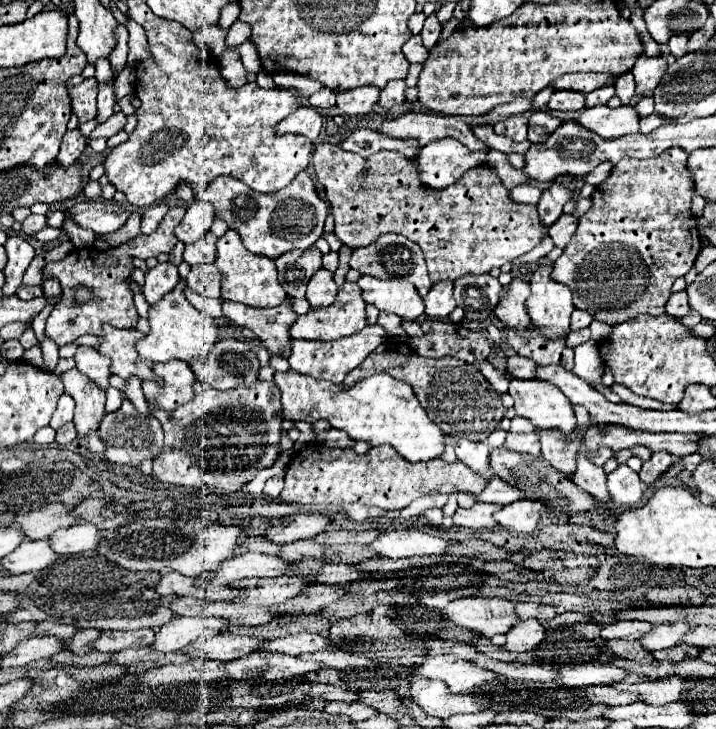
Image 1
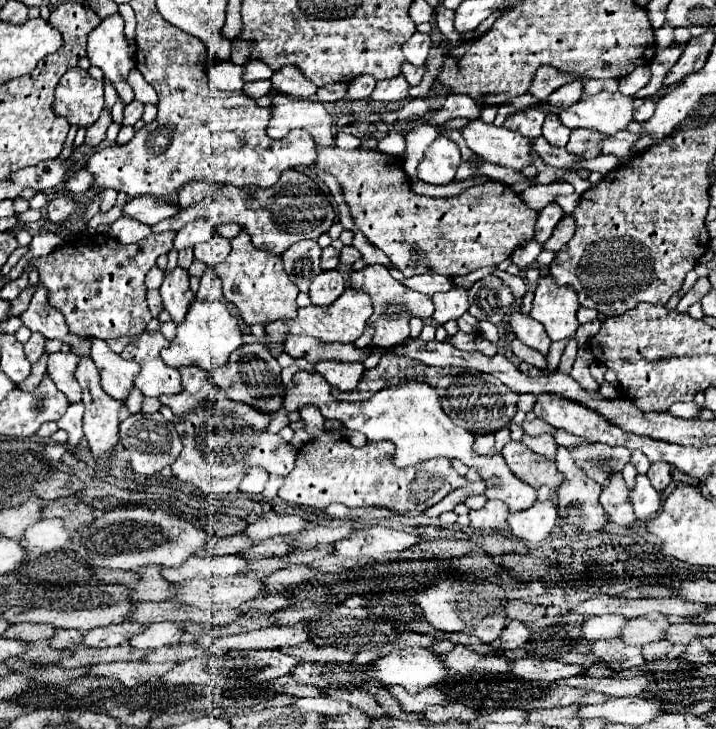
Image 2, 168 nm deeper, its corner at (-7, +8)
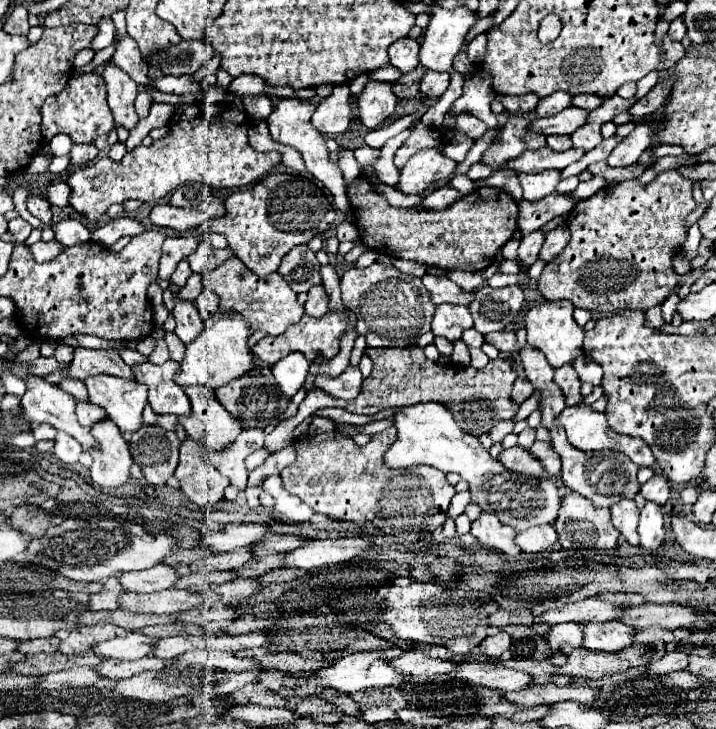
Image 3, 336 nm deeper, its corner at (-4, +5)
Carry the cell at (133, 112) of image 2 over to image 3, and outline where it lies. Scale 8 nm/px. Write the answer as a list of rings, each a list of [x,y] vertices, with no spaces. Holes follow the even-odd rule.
[[[138,92],[138,98],[136,98],[136,114],[138,114],[140,120],[148,116],[150,104],[152,104],[152,98],[146,92]]]

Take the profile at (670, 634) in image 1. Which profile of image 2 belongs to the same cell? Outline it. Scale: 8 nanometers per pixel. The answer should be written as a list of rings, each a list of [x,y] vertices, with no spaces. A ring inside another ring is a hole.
[[[651,613],[645,617],[635,617],[629,619],[627,625],[623,627],[623,631],[619,633],[619,637],[627,643],[627,645],[647,645],[653,641],[663,639],[665,629],[669,627],[669,621],[665,615],[661,613]]]

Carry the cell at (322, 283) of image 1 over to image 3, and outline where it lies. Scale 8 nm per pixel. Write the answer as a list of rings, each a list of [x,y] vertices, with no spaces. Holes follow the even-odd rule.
[[[312,286],[312,290],[308,290],[308,300],[304,304],[304,310],[318,318],[318,316],[324,316],[328,312],[328,304],[330,304],[330,298],[328,298],[328,292],[324,290],[324,286]]]

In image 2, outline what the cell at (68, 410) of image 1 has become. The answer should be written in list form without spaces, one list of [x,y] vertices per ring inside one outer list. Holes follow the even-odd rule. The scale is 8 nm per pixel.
[[[83,403],[69,405],[69,409],[57,421],[57,425],[59,425],[59,429],[65,429],[69,433],[67,445],[79,447],[79,443],[83,441]]]

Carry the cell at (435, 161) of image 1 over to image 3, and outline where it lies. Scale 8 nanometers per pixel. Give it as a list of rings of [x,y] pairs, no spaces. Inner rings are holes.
[[[438,148],[414,154],[400,170],[400,190],[404,194],[422,194],[444,178],[454,176],[456,162],[446,158]]]

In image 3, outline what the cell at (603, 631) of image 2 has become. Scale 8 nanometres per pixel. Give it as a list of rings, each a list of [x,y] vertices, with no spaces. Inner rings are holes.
[[[564,622],[564,624],[556,624],[550,632],[548,632],[548,644],[552,650],[562,650],[564,646],[572,646],[578,648],[584,640],[584,624],[580,622]]]

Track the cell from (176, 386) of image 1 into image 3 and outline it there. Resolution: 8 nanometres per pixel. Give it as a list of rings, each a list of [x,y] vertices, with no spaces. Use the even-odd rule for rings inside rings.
[[[188,386],[184,392],[190,398],[192,412],[190,416],[178,416],[178,422],[188,436],[194,440],[206,440],[208,436],[208,442],[204,442],[208,450],[224,450],[232,444],[242,432],[242,426],[220,406],[212,390],[208,386]]]

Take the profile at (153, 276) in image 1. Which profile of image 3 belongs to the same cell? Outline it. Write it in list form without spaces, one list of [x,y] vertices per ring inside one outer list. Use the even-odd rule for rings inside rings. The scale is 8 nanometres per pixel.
[[[174,298],[174,310],[172,316],[176,321],[174,332],[184,344],[192,342],[192,338],[196,338],[196,334],[202,330],[202,318],[196,310],[196,304],[190,300],[182,300],[182,298]]]

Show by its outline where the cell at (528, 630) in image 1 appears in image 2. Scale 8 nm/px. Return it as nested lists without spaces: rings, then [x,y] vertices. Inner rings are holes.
[[[511,621],[505,625],[503,633],[499,635],[499,651],[509,651],[525,645],[529,641],[531,631],[521,621]]]

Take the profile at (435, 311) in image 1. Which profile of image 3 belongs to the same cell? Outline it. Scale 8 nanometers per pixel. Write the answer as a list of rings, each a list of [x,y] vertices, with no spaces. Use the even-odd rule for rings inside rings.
[[[440,304],[436,306],[432,318],[434,336],[444,336],[448,340],[460,340],[462,332],[472,326],[472,316],[468,306],[462,304]]]

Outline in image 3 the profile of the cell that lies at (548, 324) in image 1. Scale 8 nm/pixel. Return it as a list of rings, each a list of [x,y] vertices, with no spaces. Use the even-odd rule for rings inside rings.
[[[560,300],[560,302],[540,302],[534,308],[528,310],[526,314],[526,330],[528,330],[528,344],[540,348],[550,366],[558,368],[564,366],[572,360],[576,360],[582,354],[582,338],[584,338],[584,328],[580,328],[576,324],[576,320],[572,318],[574,312],[574,304],[568,300]]]

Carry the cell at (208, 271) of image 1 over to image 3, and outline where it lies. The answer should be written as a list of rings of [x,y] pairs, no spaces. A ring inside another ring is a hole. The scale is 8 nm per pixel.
[[[204,288],[204,290],[200,292],[198,300],[196,300],[196,308],[200,316],[202,316],[202,320],[212,318],[212,316],[218,312],[218,296],[212,294],[212,292],[208,292],[208,290]]]

